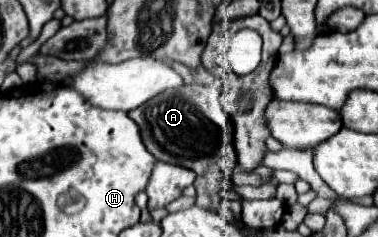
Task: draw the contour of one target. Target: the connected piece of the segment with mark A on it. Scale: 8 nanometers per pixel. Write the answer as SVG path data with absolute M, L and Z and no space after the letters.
M183 85L175 91L163 91L163 95L155 95L155 99L143 103L143 107L137 107L135 111L129 111L129 117L137 123L147 151L153 153L157 161L179 165L179 167L195 171L197 179L195 179L193 185L197 189L199 207L219 211L223 183L227 183L227 175L233 171L233 167L237 163L237 157L235 157L235 147L233 147L233 133L229 129L223 129L221 125L217 125L207 113L207 89L197 87L197 85L191 85L191 87Z

